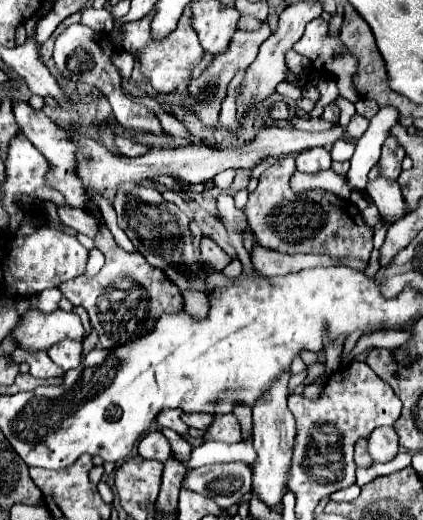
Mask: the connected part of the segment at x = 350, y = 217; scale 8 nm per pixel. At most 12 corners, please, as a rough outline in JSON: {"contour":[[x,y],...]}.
{"contour":[[295,159],[267,167],[243,211],[287,255],[367,263],[373,227],[323,189],[295,193]]}

